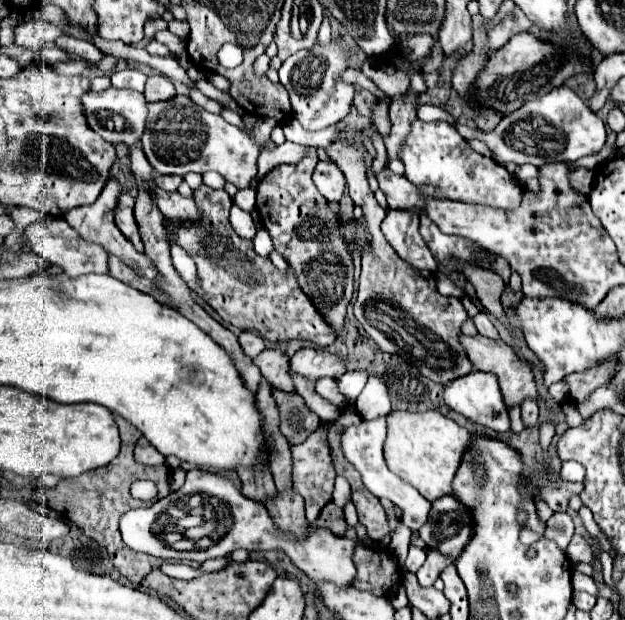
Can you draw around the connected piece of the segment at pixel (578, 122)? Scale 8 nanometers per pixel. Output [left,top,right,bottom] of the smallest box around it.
[455,86,607,168]

